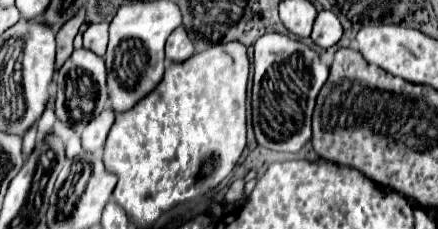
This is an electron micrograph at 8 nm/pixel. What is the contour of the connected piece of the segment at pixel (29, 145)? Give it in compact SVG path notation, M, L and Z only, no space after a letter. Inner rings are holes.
M35 125L31 127L28 131L30 132L26 132L23 138L22 154L24 158L29 157L29 155L35 148L35 140L36 140L35 131L37 131L37 126Z

